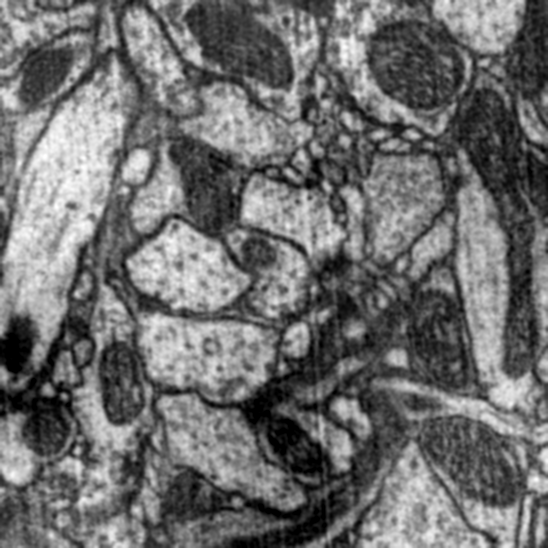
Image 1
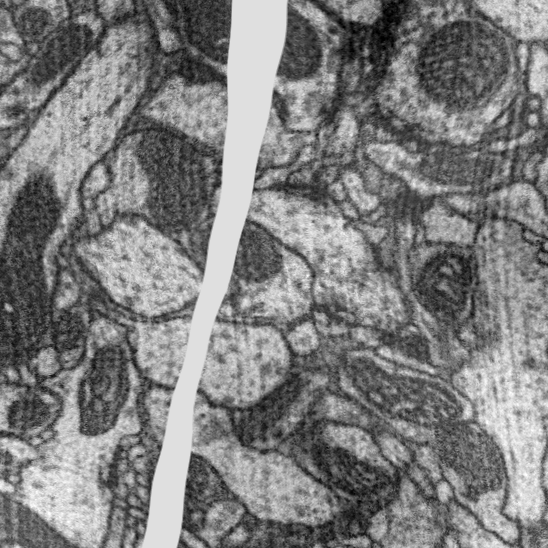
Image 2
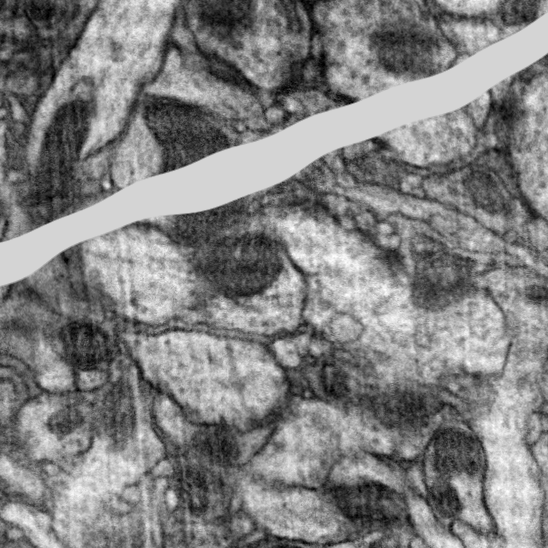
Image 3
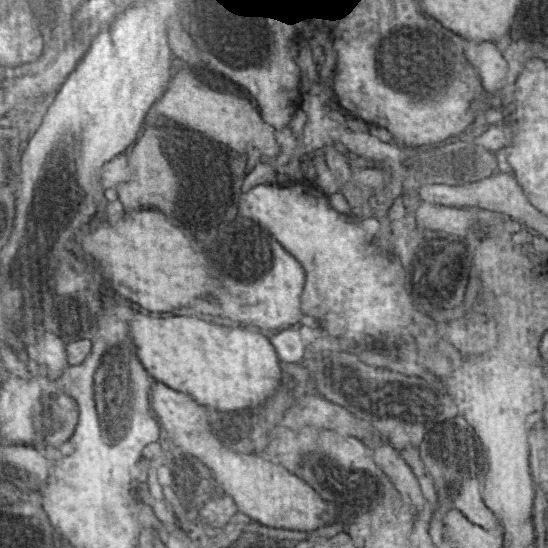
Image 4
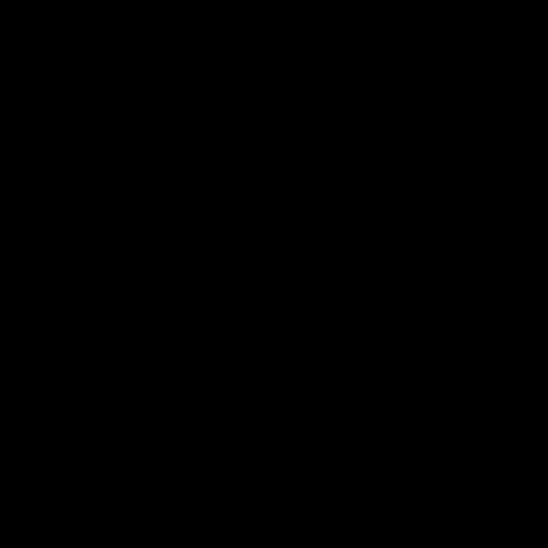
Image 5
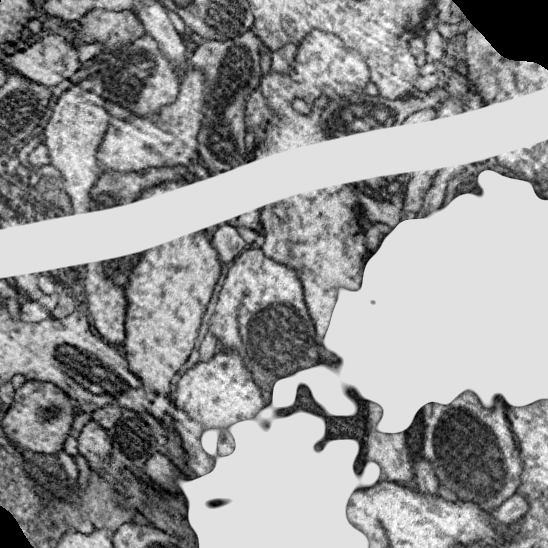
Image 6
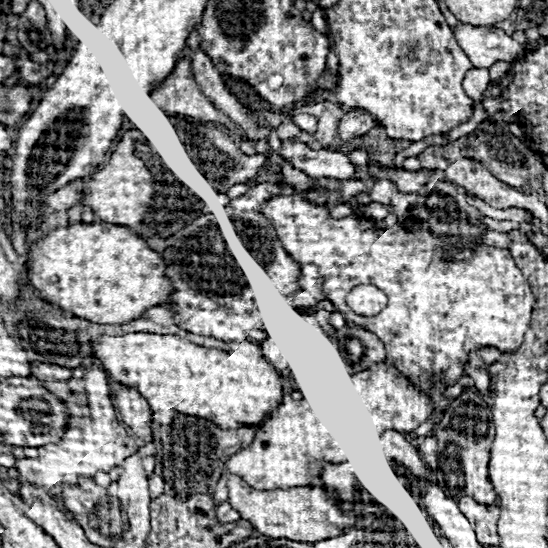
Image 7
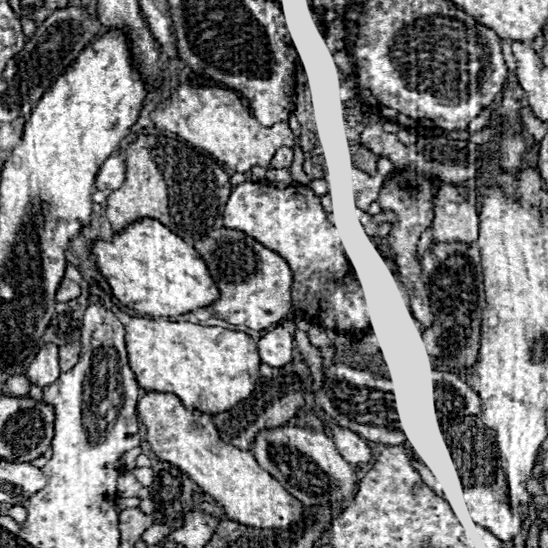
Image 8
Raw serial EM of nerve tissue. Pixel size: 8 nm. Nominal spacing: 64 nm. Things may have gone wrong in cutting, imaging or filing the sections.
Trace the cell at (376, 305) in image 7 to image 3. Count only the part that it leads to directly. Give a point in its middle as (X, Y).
(349, 330)

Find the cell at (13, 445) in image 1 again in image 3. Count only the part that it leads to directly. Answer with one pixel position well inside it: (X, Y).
(52, 430)

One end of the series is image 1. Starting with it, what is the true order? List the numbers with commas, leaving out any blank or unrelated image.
1, 8, 2, 4, 6, 3, 7

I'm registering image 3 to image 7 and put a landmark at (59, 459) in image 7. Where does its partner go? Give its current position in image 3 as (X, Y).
(86, 468)

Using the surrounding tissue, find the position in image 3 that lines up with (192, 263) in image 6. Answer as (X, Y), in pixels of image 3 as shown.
(255, 370)

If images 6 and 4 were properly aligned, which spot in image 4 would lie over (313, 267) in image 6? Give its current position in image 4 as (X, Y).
(317, 261)

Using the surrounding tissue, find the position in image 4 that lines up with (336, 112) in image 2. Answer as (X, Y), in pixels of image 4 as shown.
(304, 102)

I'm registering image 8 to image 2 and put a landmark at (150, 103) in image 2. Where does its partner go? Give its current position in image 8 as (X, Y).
(156, 105)

